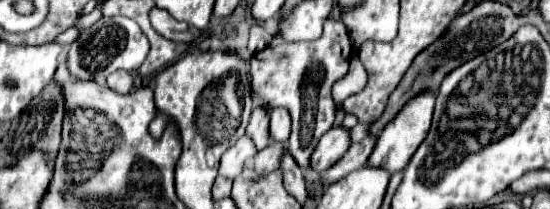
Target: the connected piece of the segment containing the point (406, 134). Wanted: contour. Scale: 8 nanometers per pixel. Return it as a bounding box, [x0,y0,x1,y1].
[369,91,437,173]

